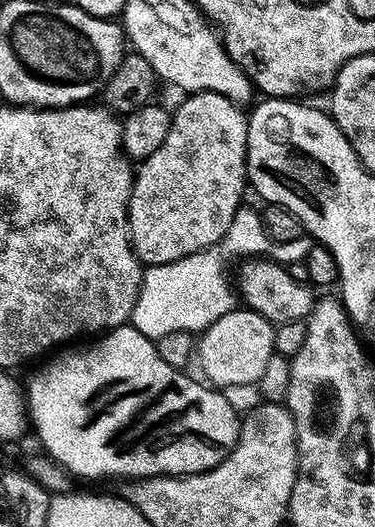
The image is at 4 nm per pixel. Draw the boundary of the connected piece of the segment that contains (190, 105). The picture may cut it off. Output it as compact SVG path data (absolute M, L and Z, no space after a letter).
M196 91L188 94L187 99L179 108L174 108L169 133L165 141L161 141L161 149L157 149L148 159L142 160L134 172L135 183L131 186L131 196L127 206L127 232L131 235L131 248L140 263L150 265L153 263L172 263L181 257L189 257L198 251L204 251L219 242L229 229L233 217L238 213L244 202L243 190L248 190L247 181L247 115L240 104L229 101L229 97L221 97L221 93L209 93L208 91Z

